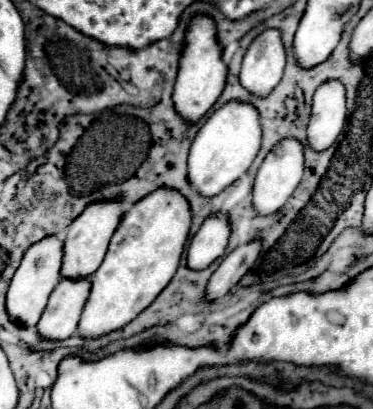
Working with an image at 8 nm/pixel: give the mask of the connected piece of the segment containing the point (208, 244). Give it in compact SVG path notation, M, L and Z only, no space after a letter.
M211 215L203 221L201 229L191 239L187 251L187 265L191 269L205 269L217 257L225 253L231 235L231 219L229 215Z

